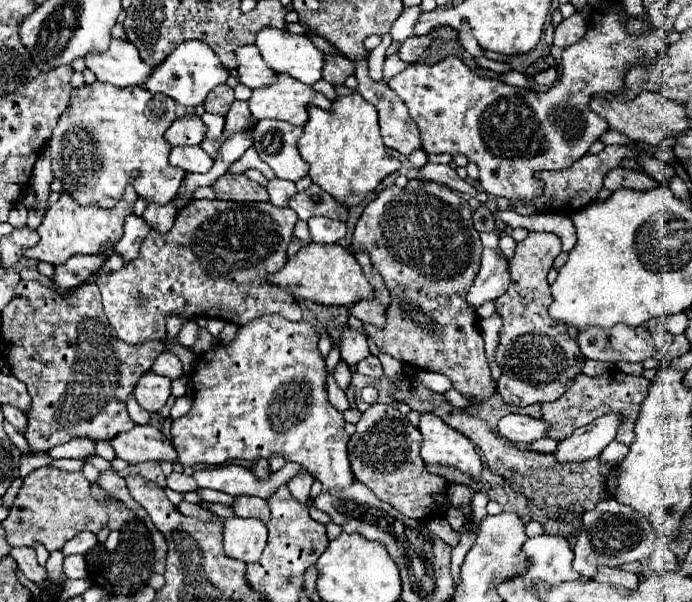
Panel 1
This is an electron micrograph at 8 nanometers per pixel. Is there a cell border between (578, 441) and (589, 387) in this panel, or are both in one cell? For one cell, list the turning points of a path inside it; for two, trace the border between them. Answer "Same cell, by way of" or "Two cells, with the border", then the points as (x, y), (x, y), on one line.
Two cells, with the border (560, 438), (570, 436), (580, 427), (589, 426), (591, 422), (594, 422), (594, 419), (606, 415), (606, 413), (612, 413)

